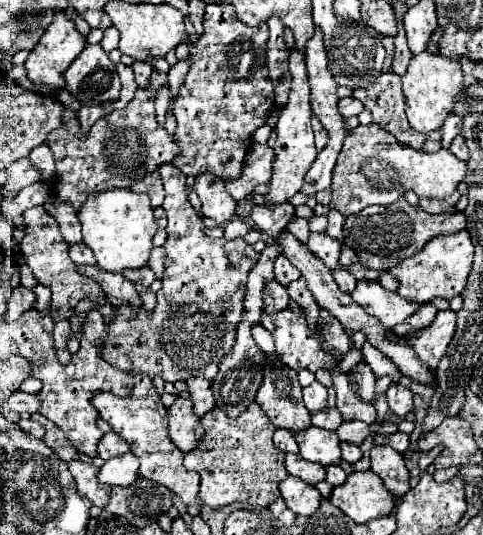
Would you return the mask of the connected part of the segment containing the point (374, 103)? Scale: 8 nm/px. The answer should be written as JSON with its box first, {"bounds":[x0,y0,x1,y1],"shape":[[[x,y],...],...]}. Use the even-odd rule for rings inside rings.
{"bounds":[353,71,441,151],"shape":[[[385,71],[381,73],[373,85],[369,85],[367,89],[357,89],[353,91],[353,97],[359,99],[365,109],[369,109],[373,113],[373,121],[379,123],[381,127],[385,127],[387,131],[391,131],[395,135],[395,139],[399,143],[405,143],[405,145],[411,145],[413,149],[419,149],[419,151],[439,151],[441,149],[441,129],[435,129],[431,133],[417,133],[409,127],[407,119],[405,119],[405,102],[402,92],[401,77],[397,73],[391,71]]]}

